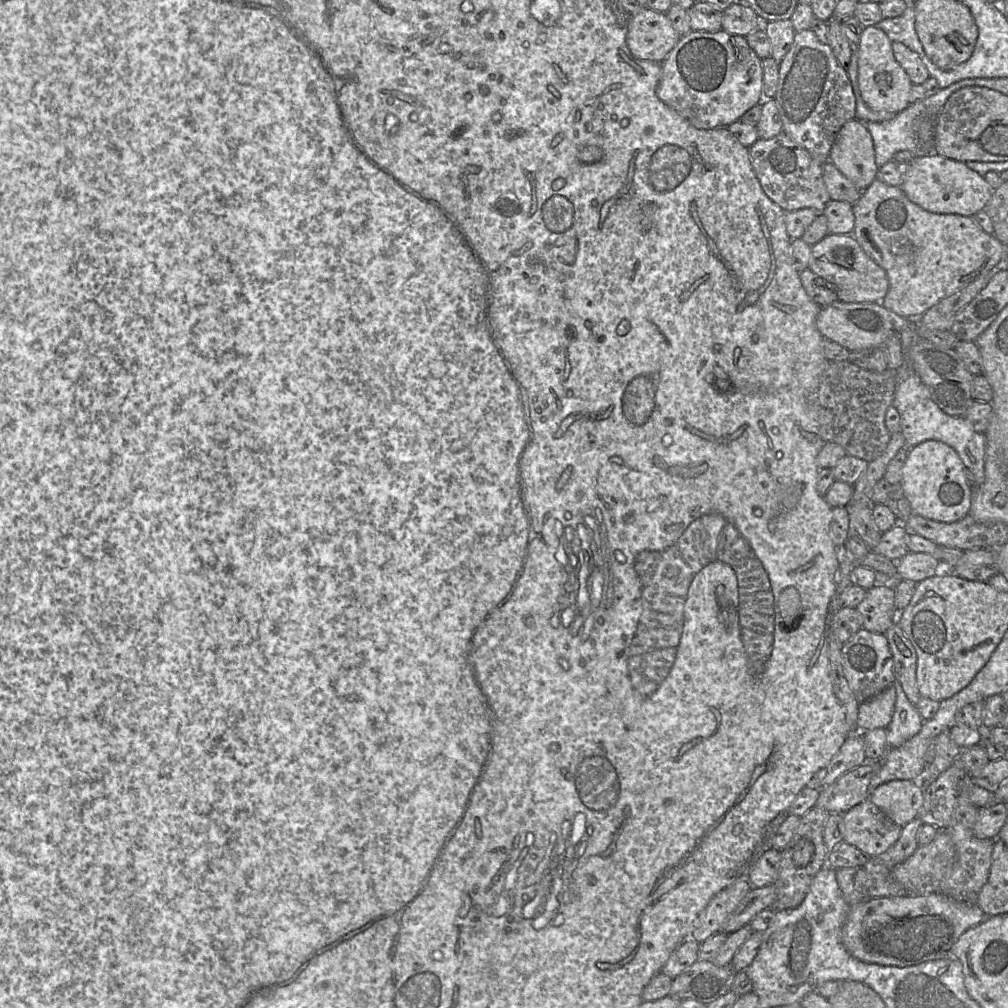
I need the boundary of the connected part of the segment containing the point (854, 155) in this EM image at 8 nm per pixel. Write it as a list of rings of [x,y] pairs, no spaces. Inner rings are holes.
[[[854,118],[841,127],[831,148],[829,161],[859,190],[865,191],[872,184],[877,178],[878,167],[866,123]]]

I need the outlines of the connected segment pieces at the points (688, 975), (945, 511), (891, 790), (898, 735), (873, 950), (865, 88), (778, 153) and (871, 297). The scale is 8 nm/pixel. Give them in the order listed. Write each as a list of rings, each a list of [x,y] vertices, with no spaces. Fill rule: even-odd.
[[[696,961],[672,980],[669,996],[709,1005],[731,991],[736,973],[730,964],[717,966],[712,961]]]
[[[926,440],[908,450],[900,485],[913,514],[939,522],[953,523],[970,511],[973,488],[964,474],[957,452],[937,440]]]
[[[893,780],[880,785],[869,797],[894,823],[905,826],[918,817],[924,788],[911,780]]]
[[[900,683],[892,684],[896,690],[895,710],[890,724],[886,727],[888,749],[899,748],[915,736],[924,723],[917,706],[907,698]]]
[[[941,893],[873,898],[850,906],[842,928],[842,942],[847,951],[862,962],[895,967],[913,966],[950,958],[951,948],[959,937],[986,917],[990,916],[986,916],[976,903],[960,902]]]
[[[876,26],[865,27],[857,44],[858,86],[864,102],[874,111],[899,113],[910,103],[912,83],[901,65],[896,61],[892,41]]]
[[[783,131],[770,139],[758,138],[749,147],[749,154],[753,170],[764,193],[786,213],[803,208],[811,208],[822,212],[831,201],[823,180],[823,164],[817,163],[804,148],[794,142]]]
[[[829,233],[812,245],[808,268],[819,276],[816,285],[831,287],[842,302],[881,303],[889,290],[886,271],[864,252],[853,234]]]

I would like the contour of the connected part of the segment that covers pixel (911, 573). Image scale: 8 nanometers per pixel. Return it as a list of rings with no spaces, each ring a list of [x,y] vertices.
[[[908,552],[897,562],[898,580],[910,580],[916,583],[936,575],[943,569],[936,555],[922,552]]]

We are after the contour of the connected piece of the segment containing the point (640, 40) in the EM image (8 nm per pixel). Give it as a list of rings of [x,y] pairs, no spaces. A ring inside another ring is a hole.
[[[643,8],[631,14],[626,42],[630,53],[637,59],[661,63],[681,36],[666,13]]]

